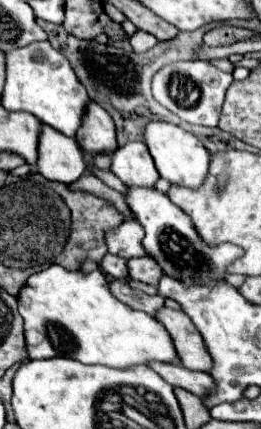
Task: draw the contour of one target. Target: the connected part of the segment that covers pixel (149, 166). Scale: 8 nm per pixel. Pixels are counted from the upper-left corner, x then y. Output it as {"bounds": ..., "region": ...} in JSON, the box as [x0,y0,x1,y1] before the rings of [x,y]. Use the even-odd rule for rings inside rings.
{"bounds":[112,143,160,187],"region":[[[126,143],[112,153],[112,173],[126,187],[154,187],[160,179],[146,143]]]}

